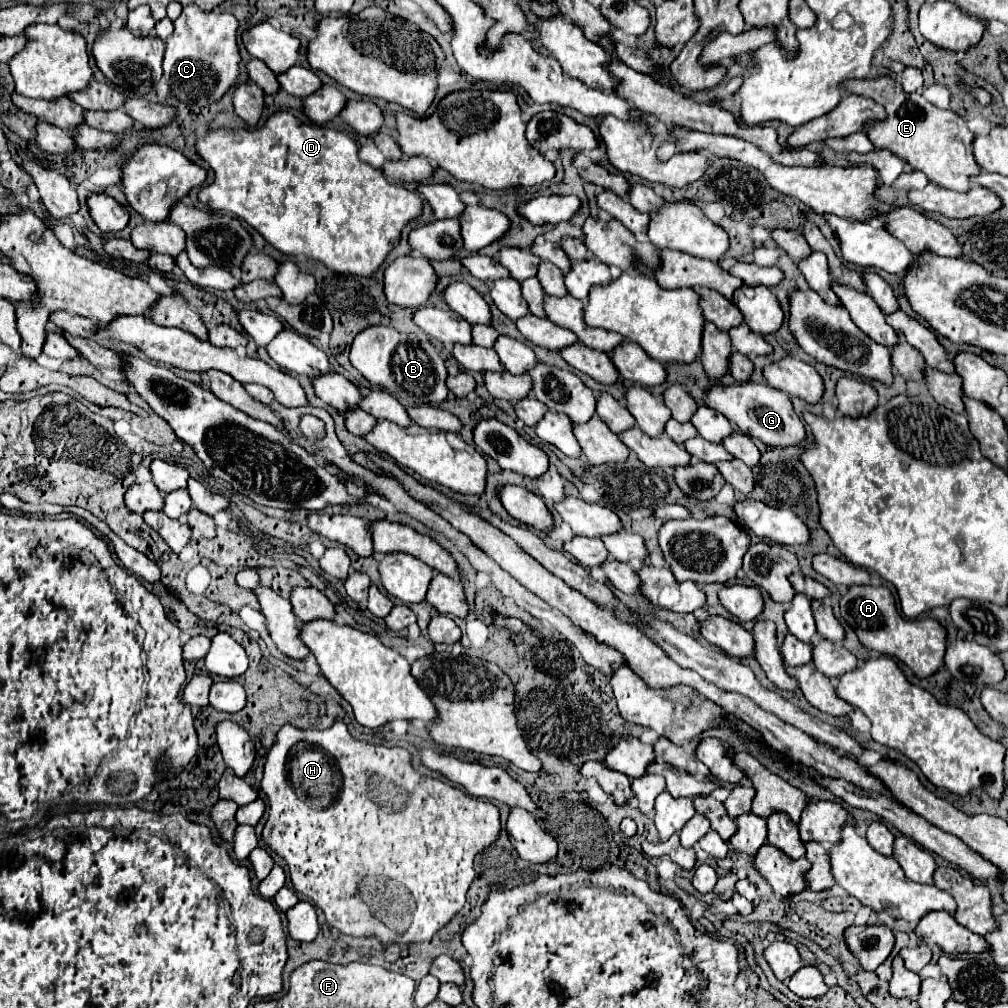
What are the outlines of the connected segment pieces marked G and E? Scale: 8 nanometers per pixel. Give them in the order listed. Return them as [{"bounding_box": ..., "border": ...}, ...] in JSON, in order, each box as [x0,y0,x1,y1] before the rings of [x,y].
[{"bounding_box":[707,382,807,448],"border":[[[747,382],[747,386],[717,384],[707,394],[707,406],[719,410],[733,424],[737,424],[743,434],[759,438],[765,446],[789,448],[789,446],[797,446],[807,440],[805,428],[803,428],[799,416],[795,414],[789,396],[771,386],[763,386],[763,384],[755,384],[755,382]]]},{"bounding_box":[841,76,981,192],"border":[[[891,76],[845,80],[841,90],[871,98],[885,108],[887,116],[883,120],[869,122],[863,128],[877,150],[889,150],[897,158],[905,160],[913,170],[923,172],[933,184],[939,184],[949,190],[959,190],[959,192],[965,192],[967,188],[971,188],[969,176],[979,174],[981,168],[977,166],[971,152],[973,132],[969,132],[961,116],[957,116],[951,110],[935,108],[917,92],[905,94],[901,84],[895,82]]]}]

